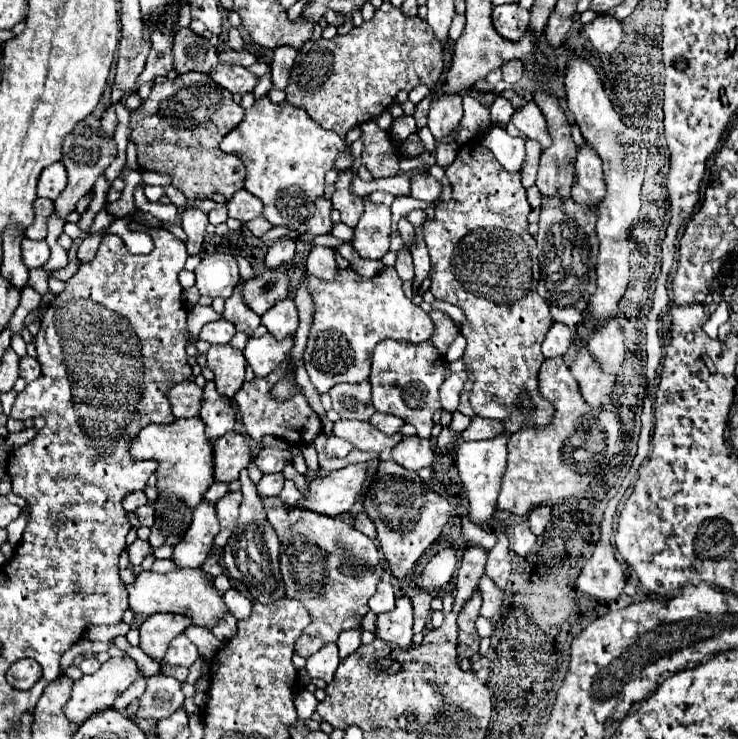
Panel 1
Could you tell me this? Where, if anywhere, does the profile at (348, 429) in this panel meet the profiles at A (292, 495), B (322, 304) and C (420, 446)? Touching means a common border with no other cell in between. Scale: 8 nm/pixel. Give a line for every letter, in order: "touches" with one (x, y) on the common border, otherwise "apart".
A: apart
B: apart
C: touches (395, 445)

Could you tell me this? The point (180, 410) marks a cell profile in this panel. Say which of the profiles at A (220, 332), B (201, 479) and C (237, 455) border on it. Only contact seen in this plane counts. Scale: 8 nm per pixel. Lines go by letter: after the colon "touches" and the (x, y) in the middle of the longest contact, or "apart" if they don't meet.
A: apart
B: touches (186, 417)
C: apart

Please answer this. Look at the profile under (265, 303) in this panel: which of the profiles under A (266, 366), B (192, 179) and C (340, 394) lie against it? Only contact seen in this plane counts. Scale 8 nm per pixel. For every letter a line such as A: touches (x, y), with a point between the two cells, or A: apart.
A: apart
B: apart
C: apart

